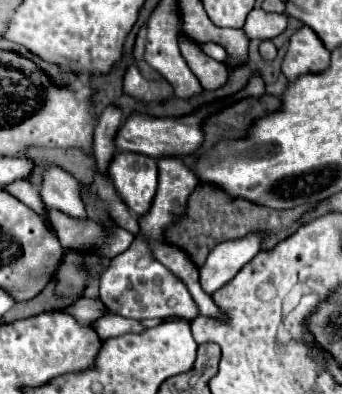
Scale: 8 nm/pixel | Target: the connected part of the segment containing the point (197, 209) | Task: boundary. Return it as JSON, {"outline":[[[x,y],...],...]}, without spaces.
{"outline":[[[200,183],[196,187],[196,191],[188,199],[188,211],[186,211],[186,215],[168,229],[168,241],[172,245],[176,245],[176,247],[182,247],[186,253],[190,253],[192,261],[196,265],[202,265],[206,261],[208,253],[218,243],[230,241],[230,239],[240,239],[240,237],[248,235],[250,231],[264,231],[264,233],[268,233],[262,249],[270,249],[278,241],[290,237],[300,227],[298,225],[298,217],[304,211],[308,211],[310,207],[312,205],[300,205],[298,209],[274,211],[274,209],[266,209],[266,207],[254,205],[250,201],[226,197],[226,193],[222,193],[222,189],[218,189],[216,185],[204,185],[204,183]]]}

